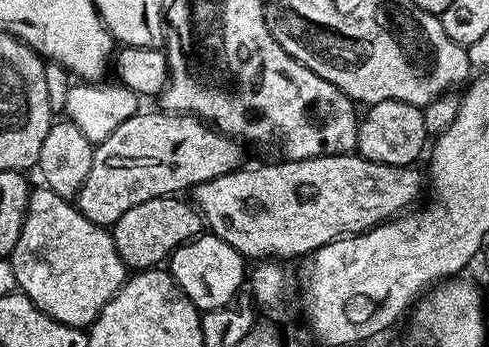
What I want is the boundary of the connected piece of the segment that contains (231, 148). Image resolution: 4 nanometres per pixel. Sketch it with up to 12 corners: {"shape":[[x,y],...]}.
{"shape":[[185,112],[133,114],[95,145],[76,198],[113,227],[144,200],[243,165]]}

